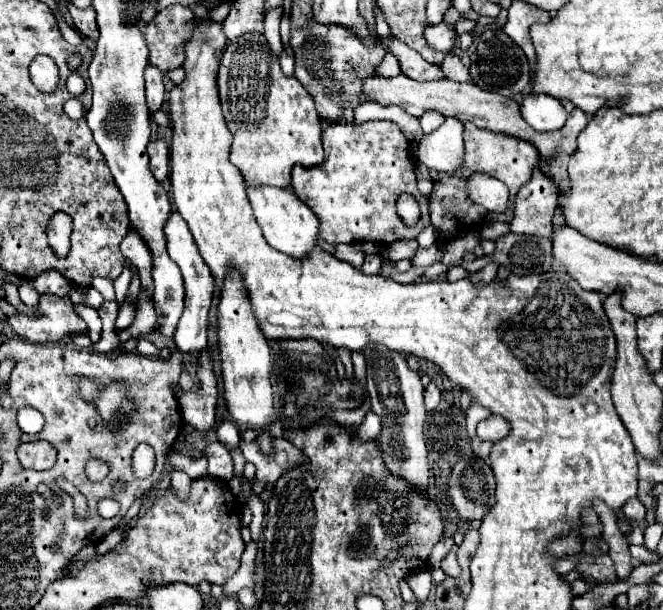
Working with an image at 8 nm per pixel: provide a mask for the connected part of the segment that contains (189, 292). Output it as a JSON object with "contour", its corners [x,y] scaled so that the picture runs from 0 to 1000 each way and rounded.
{"contour":[[[268,349],[256,352],[256,359],[247,372],[247,382],[253,389],[253,418],[259,428],[268,431],[275,454],[278,454],[278,467],[281,467],[281,503],[278,503],[275,523],[268,530],[262,562],[271,579],[296,579],[296,575],[305,575],[308,569],[314,569],[314,510],[317,510],[320,484],[323,484],[320,448],[314,444],[314,434],[308,431],[308,425],[302,425],[302,411],[290,392],[290,382],[284,379],[284,369],[278,366],[278,359]]]}

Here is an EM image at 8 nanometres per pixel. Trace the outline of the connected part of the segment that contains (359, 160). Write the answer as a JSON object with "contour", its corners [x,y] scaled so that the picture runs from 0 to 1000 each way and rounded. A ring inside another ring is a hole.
{"contour":[[[552,198],[546,205],[531,202],[507,202],[495,205],[486,215],[489,234],[489,267],[471,277],[443,274],[440,280],[440,310],[443,316],[483,356],[483,389],[498,402],[513,398],[546,398],[567,395],[573,402],[585,402],[606,392],[627,392],[630,382],[649,369],[646,330],[627,307],[627,264],[618,261],[618,231],[591,198]],[[606,316],[621,320],[633,336],[633,362],[624,372],[609,369],[609,362],[597,349],[597,330]]]}

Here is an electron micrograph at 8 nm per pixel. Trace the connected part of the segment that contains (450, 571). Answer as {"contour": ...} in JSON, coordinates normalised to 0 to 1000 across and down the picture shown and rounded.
{"contour":[[[682,907],[679,913],[670,913],[670,916],[667,916],[664,933],[667,933],[673,943],[679,943],[679,946],[691,946],[691,943],[694,943],[694,926],[691,926],[685,907]]]}

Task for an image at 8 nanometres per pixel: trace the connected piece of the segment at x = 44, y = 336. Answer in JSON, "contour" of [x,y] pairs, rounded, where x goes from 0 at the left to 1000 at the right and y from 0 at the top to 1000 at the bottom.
{"contour":[[[63,484],[57,497],[63,520],[24,513],[9,521],[8,531],[48,562],[78,562],[115,546],[133,546],[130,530],[109,510],[109,503],[112,500],[103,487],[90,490],[84,484]]]}

